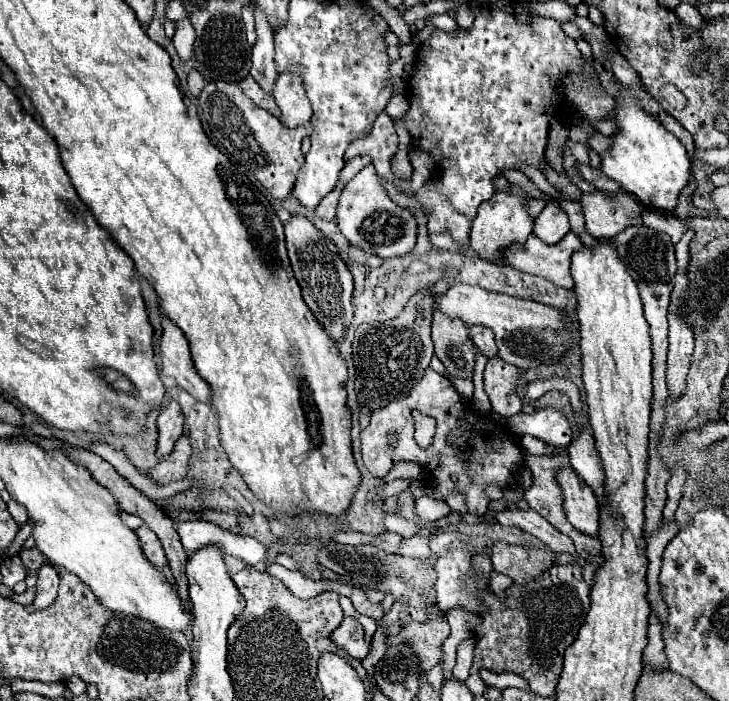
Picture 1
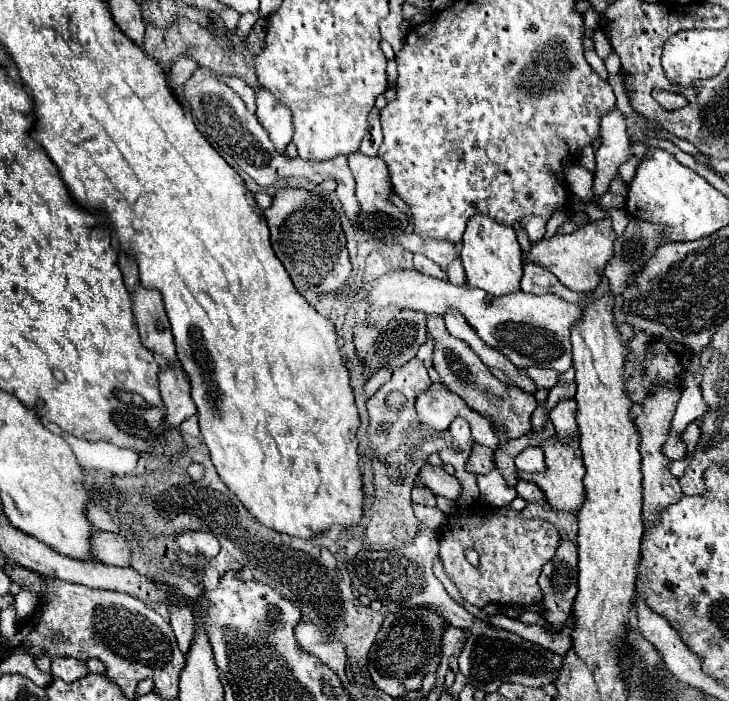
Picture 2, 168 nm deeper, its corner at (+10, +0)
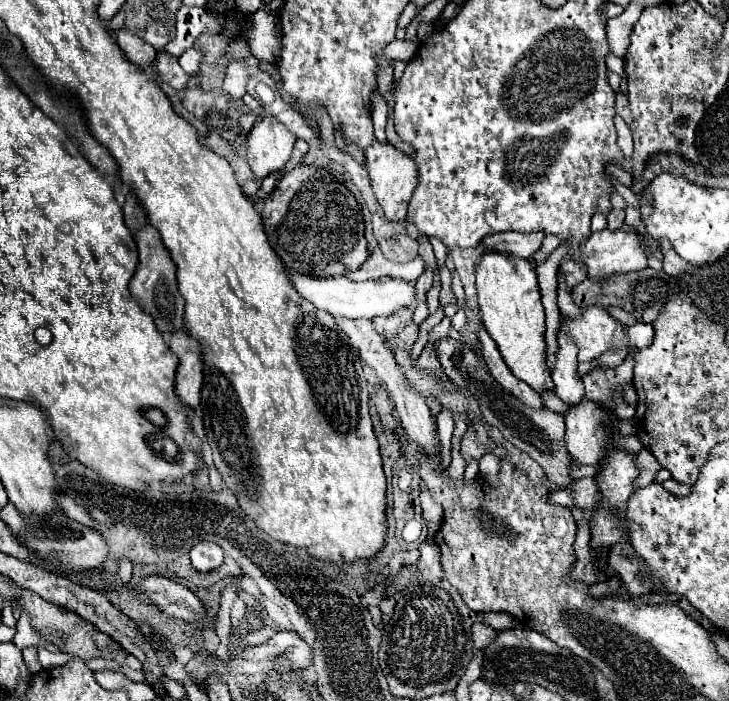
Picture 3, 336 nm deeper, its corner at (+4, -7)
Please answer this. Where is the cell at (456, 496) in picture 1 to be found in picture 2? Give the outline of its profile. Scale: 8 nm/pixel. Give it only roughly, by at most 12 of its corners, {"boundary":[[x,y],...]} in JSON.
{"boundary":[[426,464],[424,486],[436,494],[458,500],[460,482],[442,466]]}

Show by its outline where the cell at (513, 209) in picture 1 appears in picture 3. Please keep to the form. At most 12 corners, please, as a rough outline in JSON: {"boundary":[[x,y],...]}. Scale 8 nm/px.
{"boundary":[[486,249],[482,323],[510,371],[550,389],[534,265]]}

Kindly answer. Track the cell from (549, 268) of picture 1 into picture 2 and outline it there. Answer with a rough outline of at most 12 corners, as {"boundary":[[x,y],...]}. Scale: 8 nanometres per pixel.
{"boundary":[[610,220],[532,244],[526,264],[590,294],[612,258]]}

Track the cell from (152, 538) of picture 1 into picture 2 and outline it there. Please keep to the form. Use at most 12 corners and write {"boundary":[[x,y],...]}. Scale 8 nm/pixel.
{"boundary":[[92,532],[92,556],[130,566],[130,542],[122,532]]}

